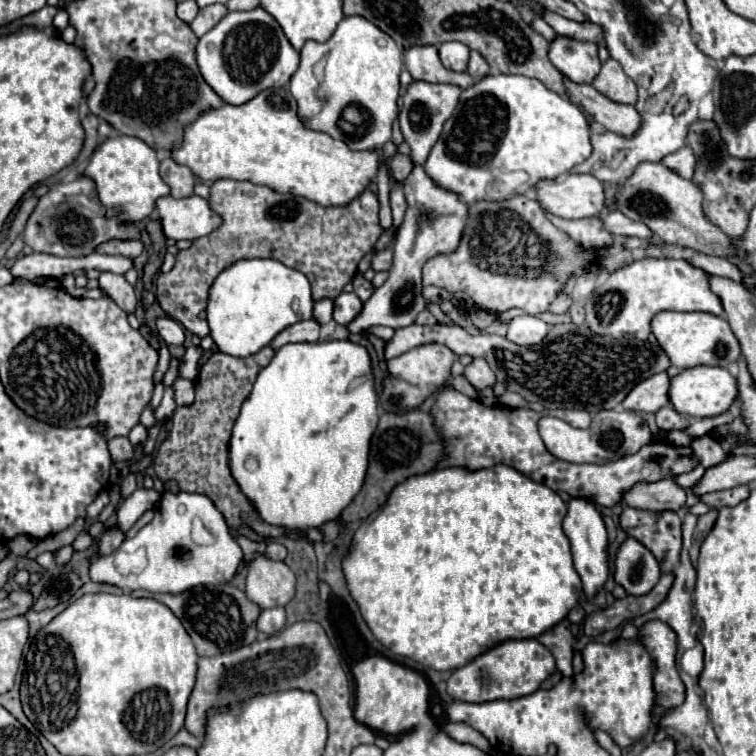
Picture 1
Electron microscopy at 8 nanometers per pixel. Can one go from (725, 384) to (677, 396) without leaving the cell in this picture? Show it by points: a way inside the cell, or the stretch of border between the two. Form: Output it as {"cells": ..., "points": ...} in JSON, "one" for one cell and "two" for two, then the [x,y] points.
{"cells":"one","points":[[724,385],[700,389]]}

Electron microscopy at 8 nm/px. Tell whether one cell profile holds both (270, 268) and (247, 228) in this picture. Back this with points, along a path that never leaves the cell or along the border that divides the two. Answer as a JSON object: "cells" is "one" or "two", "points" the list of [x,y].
{"cells":"two","points":[[225,269],[241,259],[271,258],[281,261],[287,267],[301,271],[308,280]]}

